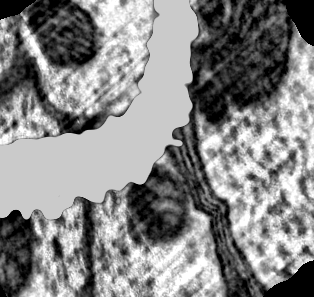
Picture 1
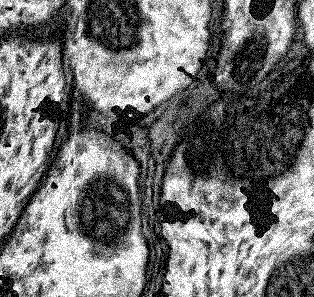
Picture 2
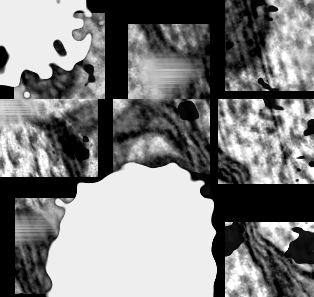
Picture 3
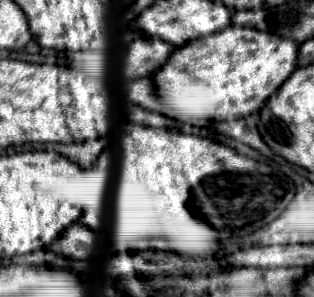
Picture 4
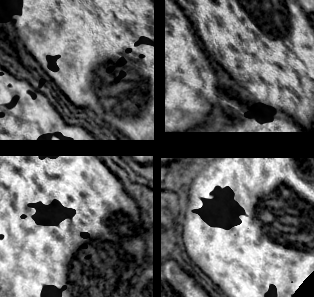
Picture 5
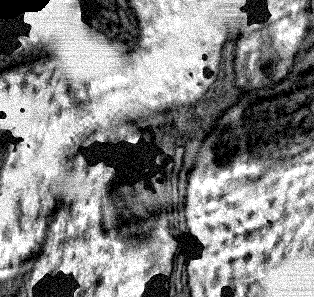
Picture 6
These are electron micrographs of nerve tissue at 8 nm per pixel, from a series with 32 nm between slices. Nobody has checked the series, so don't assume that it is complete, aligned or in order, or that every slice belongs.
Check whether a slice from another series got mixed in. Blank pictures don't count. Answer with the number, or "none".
4

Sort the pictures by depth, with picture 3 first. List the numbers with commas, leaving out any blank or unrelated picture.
3, 6, 1, 5, 2

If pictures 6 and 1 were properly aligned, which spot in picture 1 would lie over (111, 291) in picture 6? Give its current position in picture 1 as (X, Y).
(164, 287)

